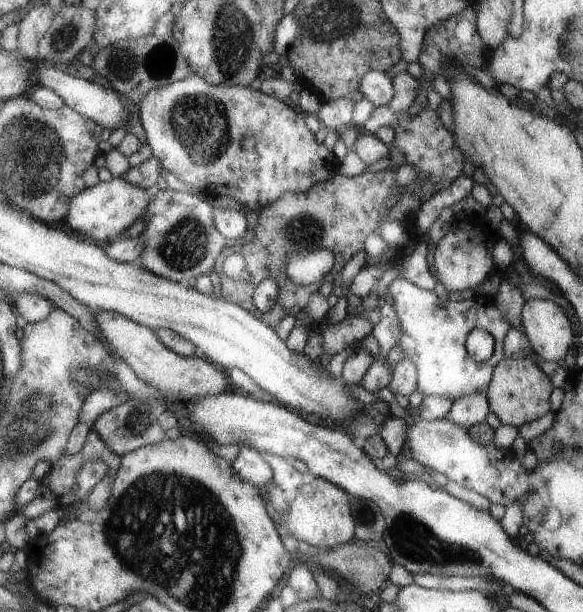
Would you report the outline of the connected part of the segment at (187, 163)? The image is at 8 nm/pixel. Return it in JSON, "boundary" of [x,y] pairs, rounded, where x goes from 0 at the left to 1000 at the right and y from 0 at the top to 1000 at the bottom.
{"boundary":[[[334,119],[319,123],[316,129],[305,129],[281,142],[271,142],[254,147],[254,152],[237,165],[232,172],[235,180],[237,201],[247,212],[247,230],[257,240],[259,257],[266,257],[274,266],[274,273],[288,283],[295,283],[309,299],[322,302],[322,306],[336,309],[338,314],[355,314],[360,317],[388,319],[415,335],[412,345],[417,350],[448,343],[456,335],[463,335],[467,328],[473,328],[484,315],[525,315],[525,309],[532,302],[542,302],[549,296],[563,296],[566,286],[580,276],[580,261],[573,257],[568,245],[563,245],[552,234],[542,234],[539,221],[525,211],[521,204],[520,188],[508,185],[506,176],[496,167],[485,167],[470,158],[453,155],[446,147],[436,147],[429,141],[410,139],[360,139],[353,132],[343,129]]]}

